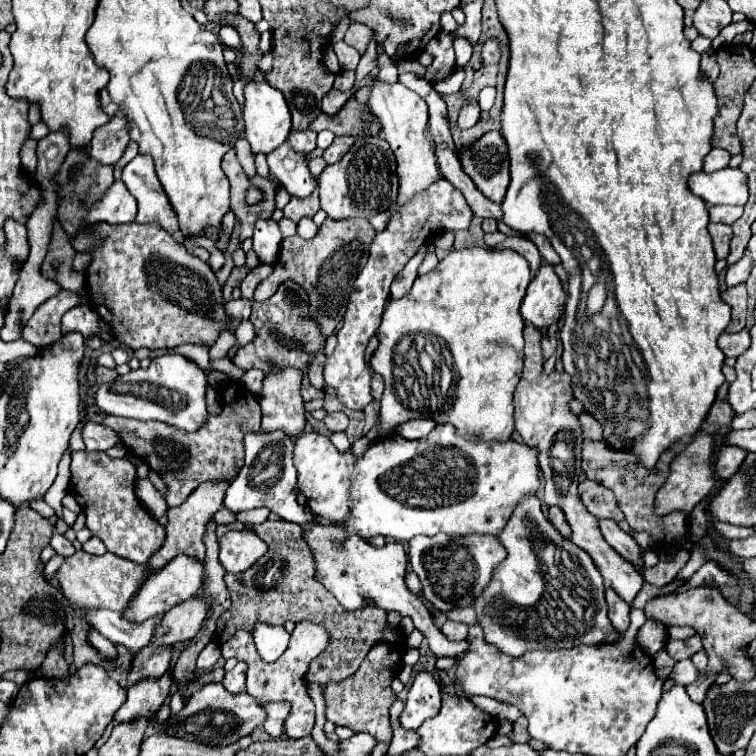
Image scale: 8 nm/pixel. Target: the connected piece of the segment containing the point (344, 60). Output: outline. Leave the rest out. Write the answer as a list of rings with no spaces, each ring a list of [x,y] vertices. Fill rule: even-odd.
[[[339,41],[339,43],[333,43],[333,49],[337,53],[337,59],[339,59],[339,65],[341,69],[355,69],[359,59],[361,59],[361,53],[357,53],[357,49],[349,47],[347,43]]]

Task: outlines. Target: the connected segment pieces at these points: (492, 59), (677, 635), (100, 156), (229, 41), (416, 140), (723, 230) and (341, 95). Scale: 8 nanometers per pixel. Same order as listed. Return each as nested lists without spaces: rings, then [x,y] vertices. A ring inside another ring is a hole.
[[[489,39],[489,41],[483,45],[481,57],[483,57],[483,63],[485,63],[485,65],[495,65],[495,63],[499,63],[501,53],[499,53],[499,47],[497,47],[497,41],[495,41],[495,39]]]
[[[669,627],[667,633],[669,633],[671,639],[689,639],[689,637],[693,637],[697,631],[695,631],[693,627]]]
[[[113,115],[109,119],[109,123],[105,123],[103,127],[99,127],[89,143],[91,147],[91,159],[103,163],[103,165],[113,165],[125,151],[129,143],[129,135],[127,135],[127,125],[123,115]]]
[[[221,27],[219,39],[223,45],[227,45],[231,49],[239,49],[239,33],[233,27]]]
[[[377,77],[369,79],[371,95],[369,95],[369,109],[379,117],[383,137],[391,145],[397,157],[397,177],[399,177],[399,197],[397,203],[403,205],[411,201],[415,195],[423,193],[431,183],[435,183],[441,173],[435,159],[433,143],[427,135],[427,103],[403,83],[387,83],[379,81]]]
[[[709,223],[709,233],[713,237],[713,247],[717,253],[717,259],[727,259],[731,253],[731,237],[733,237],[733,229],[731,225],[723,225],[723,223]]]
[[[331,89],[325,97],[323,97],[323,113],[327,115],[335,115],[351,97],[351,91],[339,91],[339,89]]]

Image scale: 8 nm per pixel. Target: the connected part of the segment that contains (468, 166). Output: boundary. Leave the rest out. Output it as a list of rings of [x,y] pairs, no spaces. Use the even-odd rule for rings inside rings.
[[[489,131],[471,151],[459,155],[465,173],[488,199],[502,203],[509,185],[509,157],[499,131]]]

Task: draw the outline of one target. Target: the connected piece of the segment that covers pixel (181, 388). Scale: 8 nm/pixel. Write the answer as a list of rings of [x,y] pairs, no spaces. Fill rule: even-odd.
[[[167,353],[155,357],[149,369],[135,369],[127,375],[119,375],[111,383],[103,383],[97,389],[97,407],[107,415],[131,417],[141,421],[163,421],[185,431],[197,431],[205,419],[205,371],[191,359]]]

